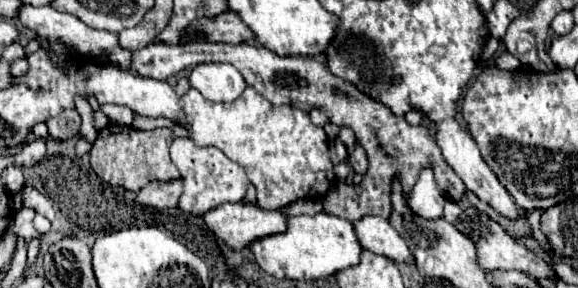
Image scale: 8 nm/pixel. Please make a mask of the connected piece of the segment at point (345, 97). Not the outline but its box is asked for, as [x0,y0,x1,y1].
[129,41,467,223]

